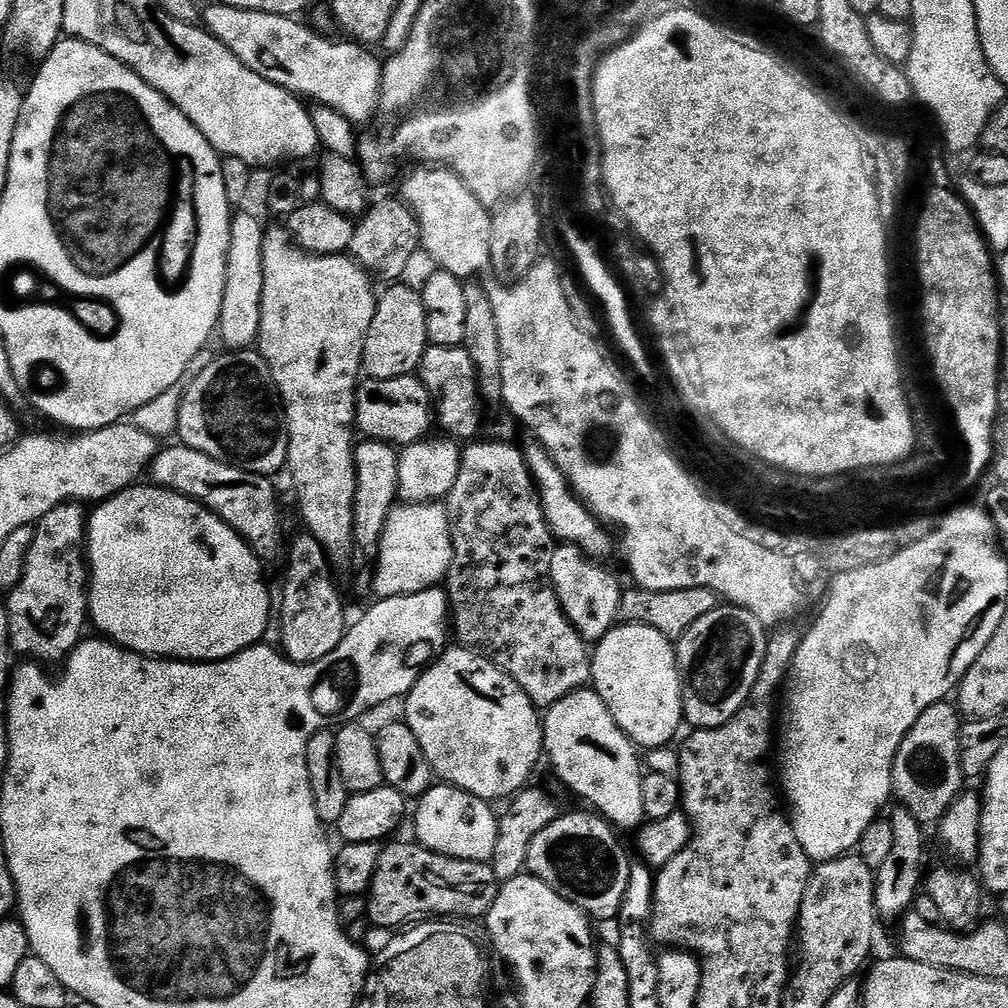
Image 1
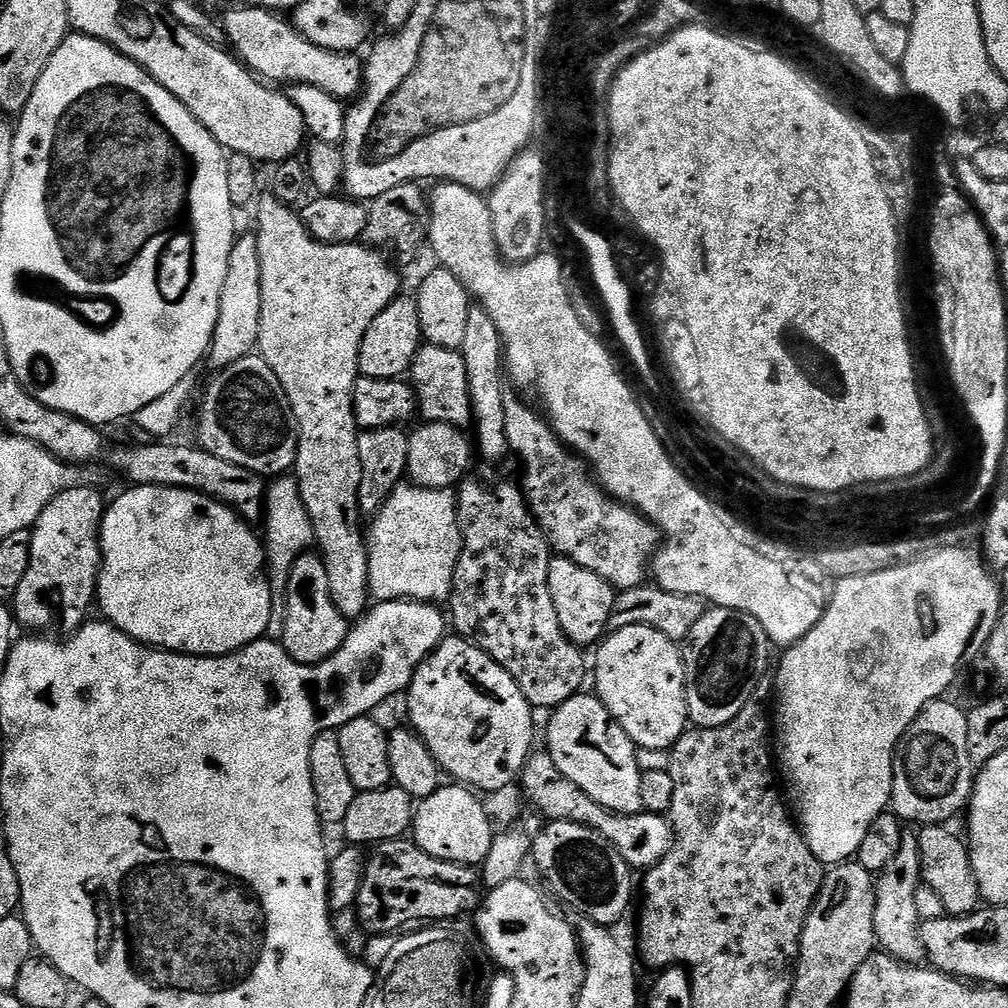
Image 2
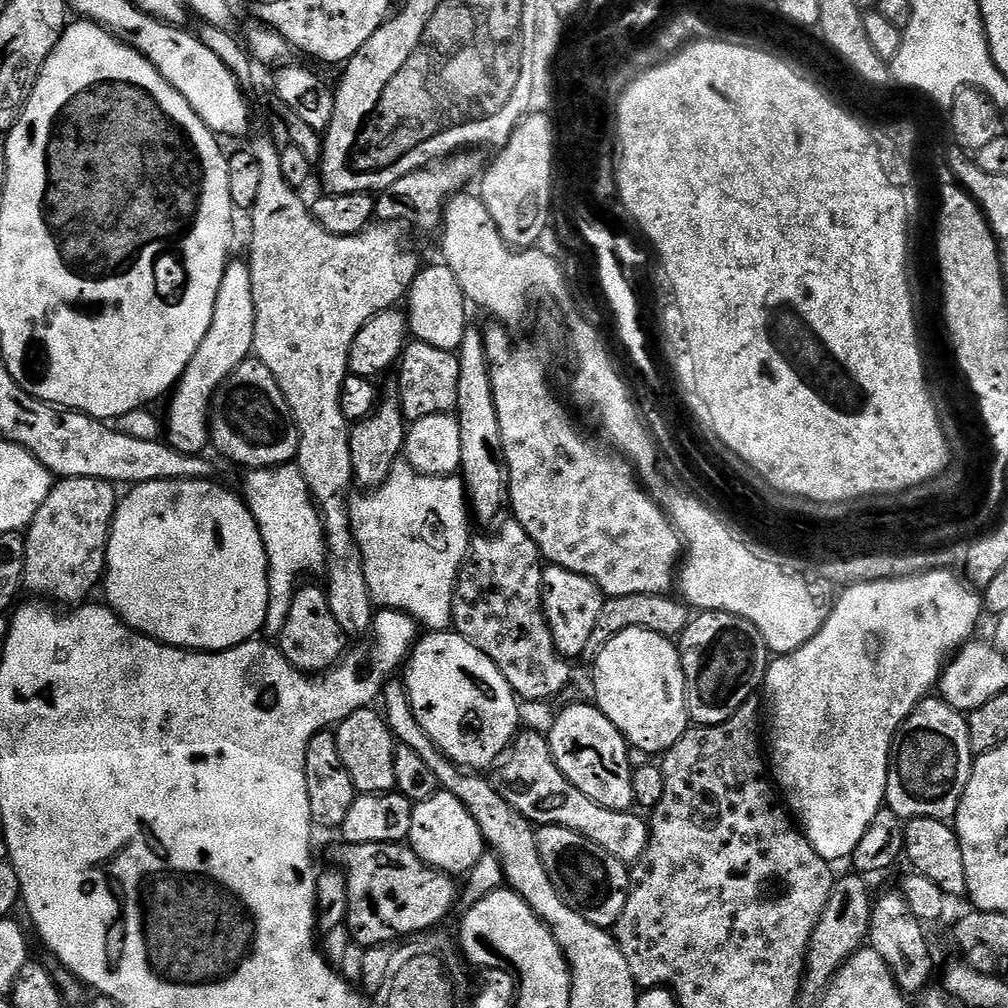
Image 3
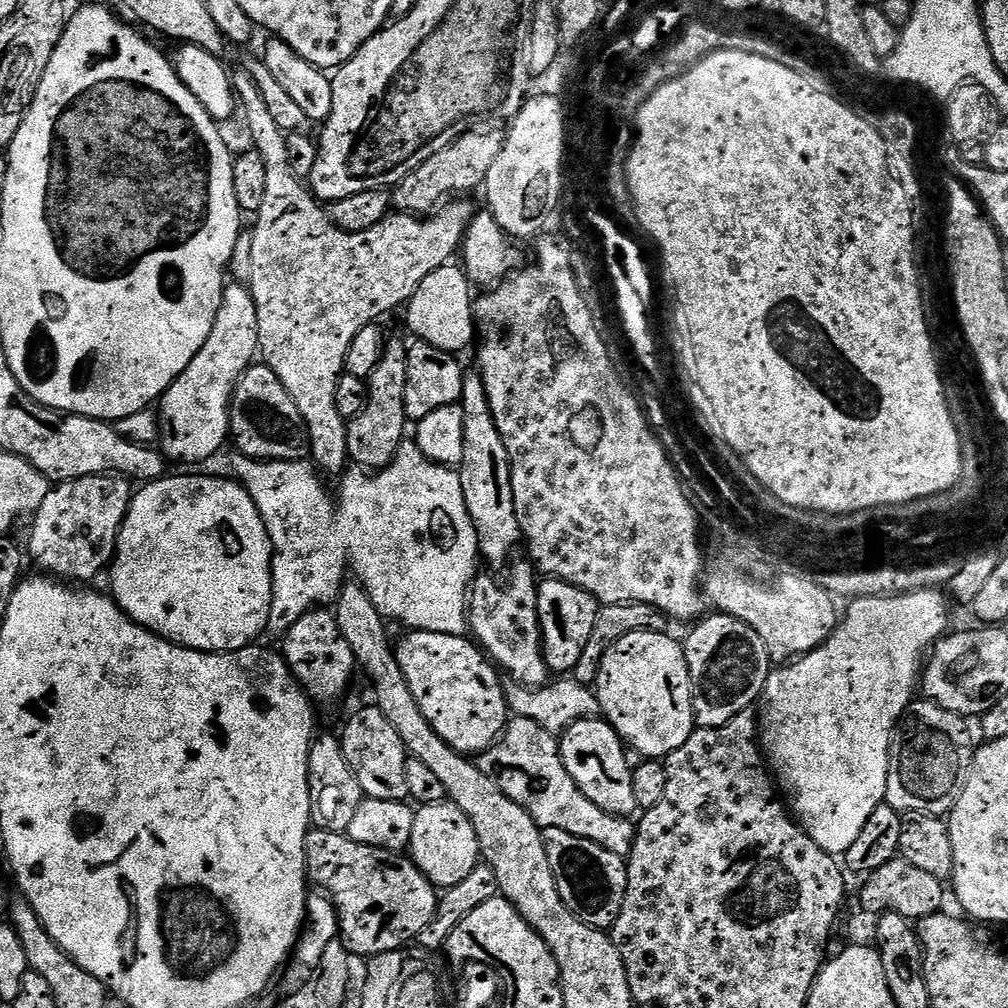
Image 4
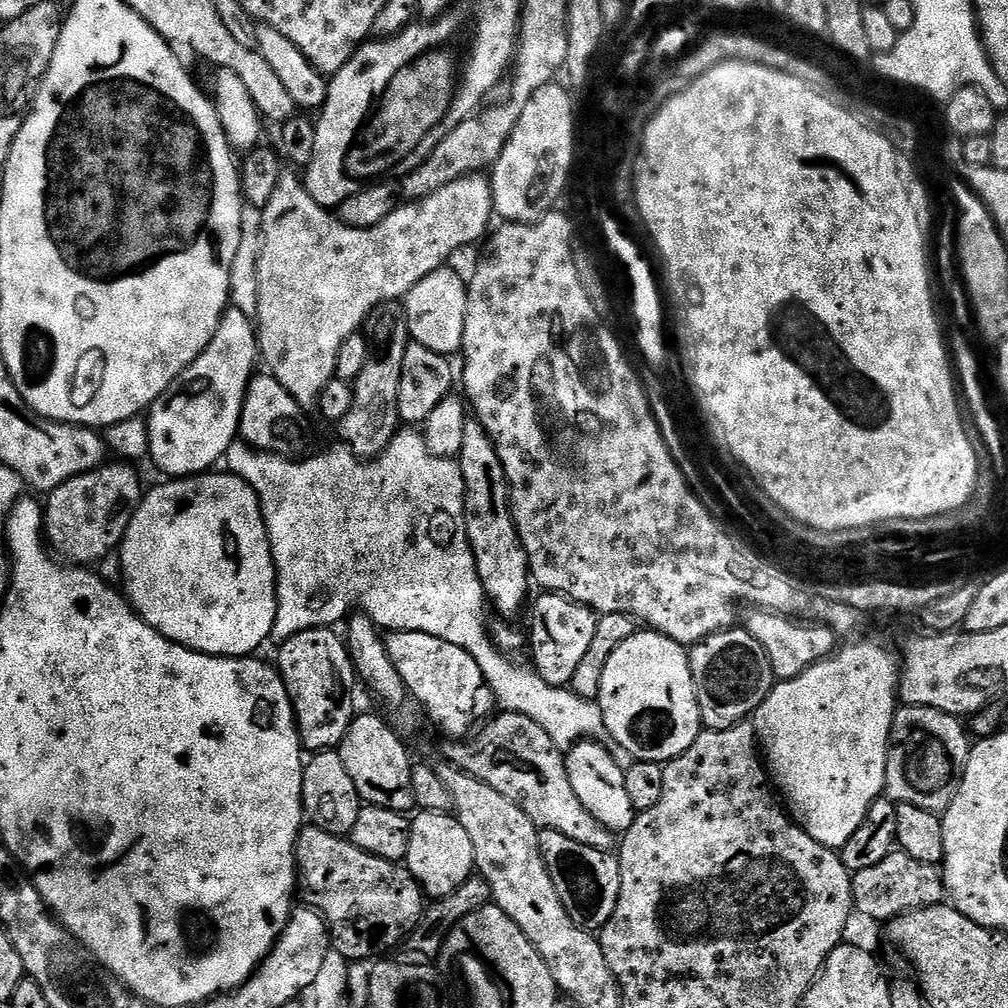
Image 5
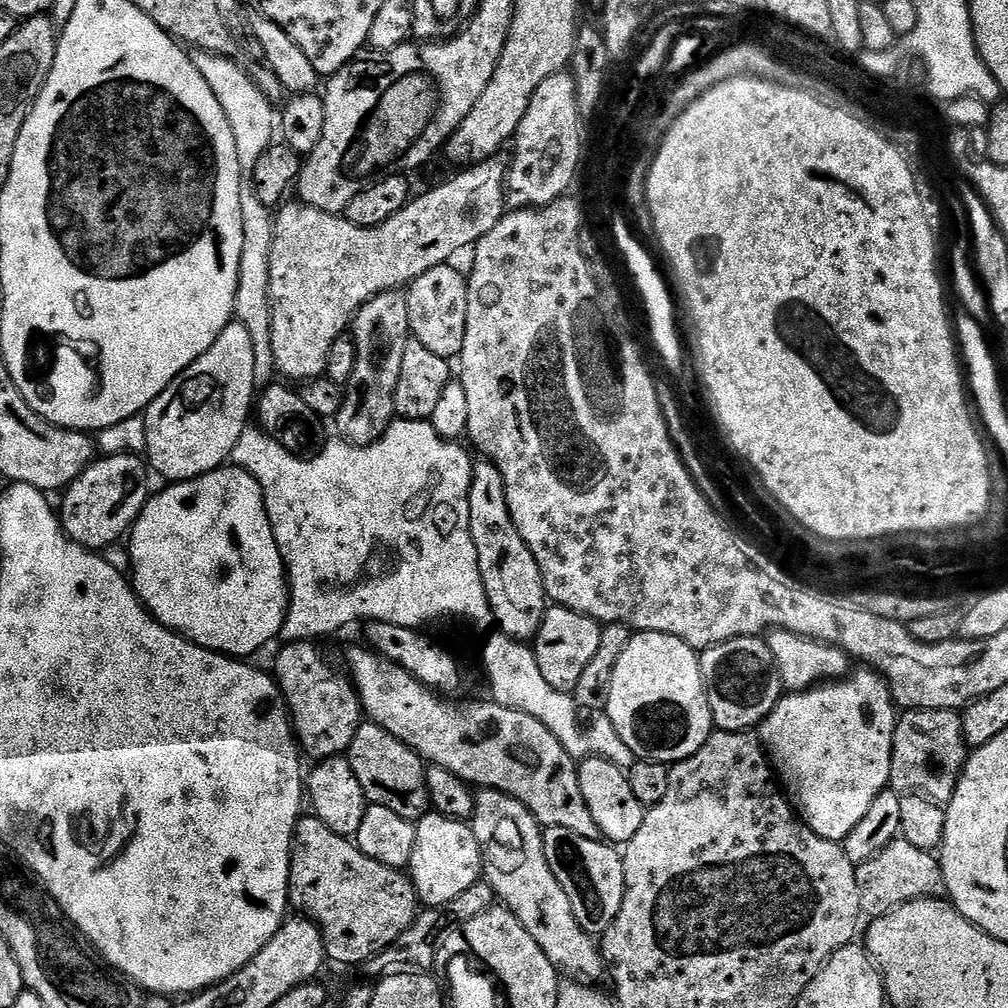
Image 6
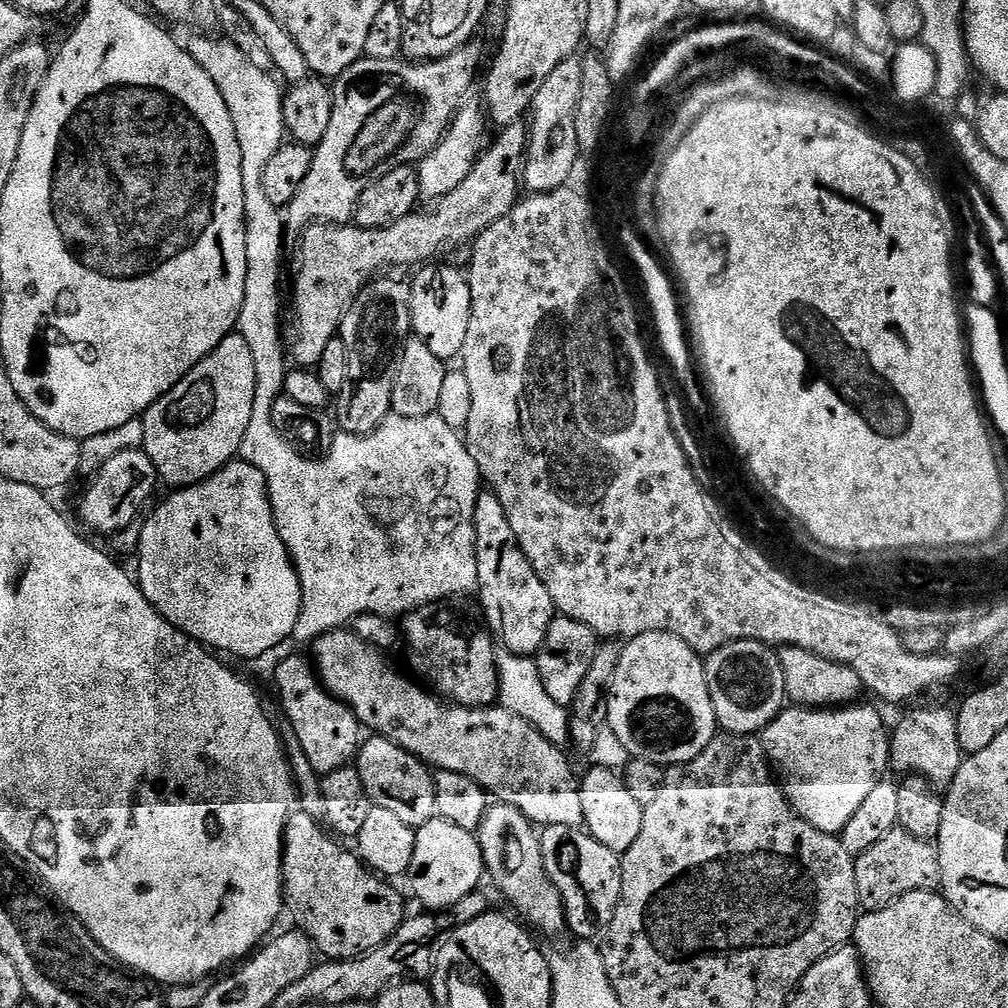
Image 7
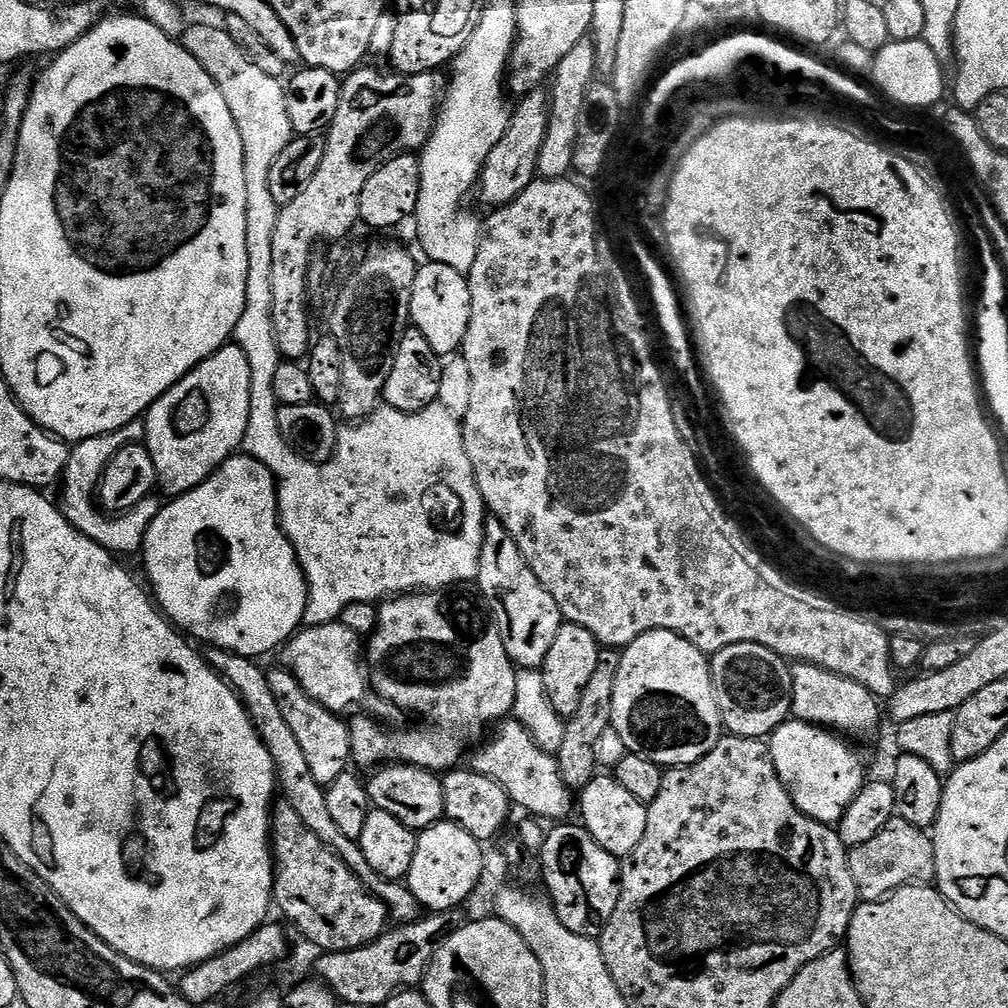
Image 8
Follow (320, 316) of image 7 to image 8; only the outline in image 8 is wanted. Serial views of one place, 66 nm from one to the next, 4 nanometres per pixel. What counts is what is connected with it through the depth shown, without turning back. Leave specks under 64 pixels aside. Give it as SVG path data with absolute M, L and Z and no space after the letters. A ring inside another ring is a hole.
M543 87L535 88L533 92L519 97L520 104L511 109L512 117L508 123L506 134L502 134L502 142L490 150L486 158L484 168L480 172L478 181L478 196L484 204L492 204L493 209L498 209L503 204L510 203L526 186L537 179L540 167L538 158L542 154L542 142L546 142L546 130L548 129L548 110L550 96Z

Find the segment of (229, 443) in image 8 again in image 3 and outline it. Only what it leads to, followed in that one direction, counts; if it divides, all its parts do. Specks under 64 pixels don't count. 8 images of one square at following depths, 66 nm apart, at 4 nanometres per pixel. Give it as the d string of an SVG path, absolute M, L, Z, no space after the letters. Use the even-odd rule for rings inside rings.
M229 259L222 286L218 286L218 298L214 302L214 318L210 322L210 330L206 330L206 338L202 338L202 346L190 358L186 370L171 393L172 401L168 404L168 420L166 416L166 443L174 450L187 456L199 456L210 444L210 413L214 404L208 399L217 395L218 389L228 379L237 366L253 355L254 342L254 290L248 269L247 259Z

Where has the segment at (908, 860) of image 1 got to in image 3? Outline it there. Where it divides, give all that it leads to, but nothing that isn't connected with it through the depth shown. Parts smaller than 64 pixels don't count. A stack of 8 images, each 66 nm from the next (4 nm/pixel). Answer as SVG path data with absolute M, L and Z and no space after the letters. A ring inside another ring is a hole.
M903 891L884 892L880 897L875 897L866 940L882 957L882 962L886 962L894 982L905 994L920 994L929 987L927 984L932 976L932 952L928 949L928 936L924 928L925 925L910 910Z

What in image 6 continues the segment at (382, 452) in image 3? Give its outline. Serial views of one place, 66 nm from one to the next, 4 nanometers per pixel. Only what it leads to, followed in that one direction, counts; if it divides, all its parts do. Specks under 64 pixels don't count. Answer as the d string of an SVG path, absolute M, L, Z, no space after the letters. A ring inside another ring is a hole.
M393 290L370 298L370 302L357 310L350 335L356 347L356 361L352 379L346 385L344 405L334 418L335 435L356 448L368 448L378 442L397 419L394 390L398 386L398 374L402 374L402 354L410 339L407 295Z

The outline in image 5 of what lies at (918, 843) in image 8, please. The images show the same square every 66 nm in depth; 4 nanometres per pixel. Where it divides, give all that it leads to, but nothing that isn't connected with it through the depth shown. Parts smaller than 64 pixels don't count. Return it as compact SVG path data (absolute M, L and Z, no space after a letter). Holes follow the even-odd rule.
M899 850L882 858L878 866L869 866L866 870L852 873L852 903L855 911L859 915L861 912L868 920L887 922L904 912L929 908L945 903L945 900L946 889L941 869Z

